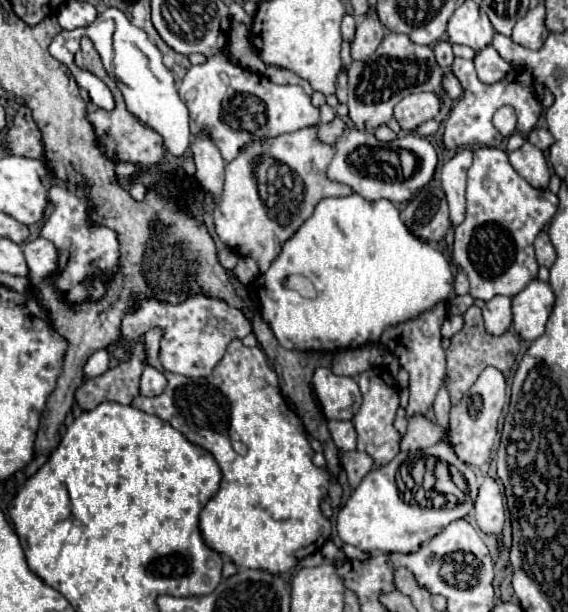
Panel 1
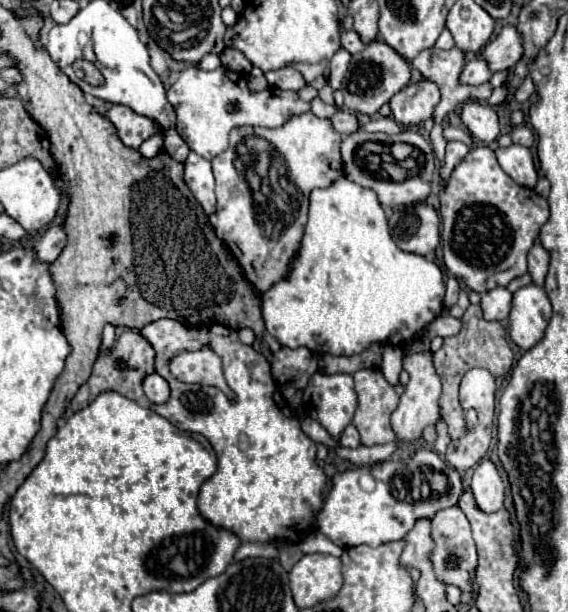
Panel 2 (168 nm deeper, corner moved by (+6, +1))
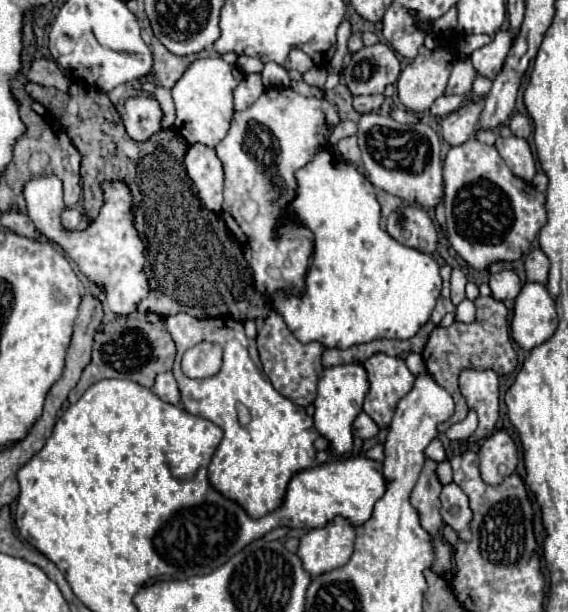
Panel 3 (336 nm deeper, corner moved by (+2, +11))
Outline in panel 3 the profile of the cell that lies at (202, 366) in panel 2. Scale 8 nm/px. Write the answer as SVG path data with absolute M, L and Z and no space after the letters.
M200 342L186 350L182 370L188 378L214 376L222 366L222 346L216 342Z

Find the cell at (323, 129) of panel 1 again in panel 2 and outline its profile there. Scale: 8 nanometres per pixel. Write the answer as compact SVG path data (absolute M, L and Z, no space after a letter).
M338 110L332 118L330 118L332 126L336 132L340 134L350 134L350 132L356 132L358 130L358 120L356 120L356 114L348 112L348 110Z

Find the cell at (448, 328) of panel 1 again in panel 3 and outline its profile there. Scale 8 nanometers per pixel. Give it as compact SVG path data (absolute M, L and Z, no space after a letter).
M464 300L460 306L456 306L456 320L460 322L472 322L476 316L476 308L474 308L474 302L472 300Z

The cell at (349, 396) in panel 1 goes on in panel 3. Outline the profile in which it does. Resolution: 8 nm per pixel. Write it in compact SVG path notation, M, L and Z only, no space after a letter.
M342 364L334 368L326 368L322 372L322 378L318 382L318 396L316 396L316 412L314 412L314 424L316 430L330 442L328 454L336 460L338 454L348 454L352 450L352 422L362 412L362 402L368 394L368 374L362 364Z

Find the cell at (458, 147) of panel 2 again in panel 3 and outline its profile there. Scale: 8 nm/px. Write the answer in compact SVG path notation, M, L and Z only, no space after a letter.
M482 100L466 102L456 112L448 114L442 122L442 136L450 146L460 146L470 140L476 132L478 118L482 112Z

